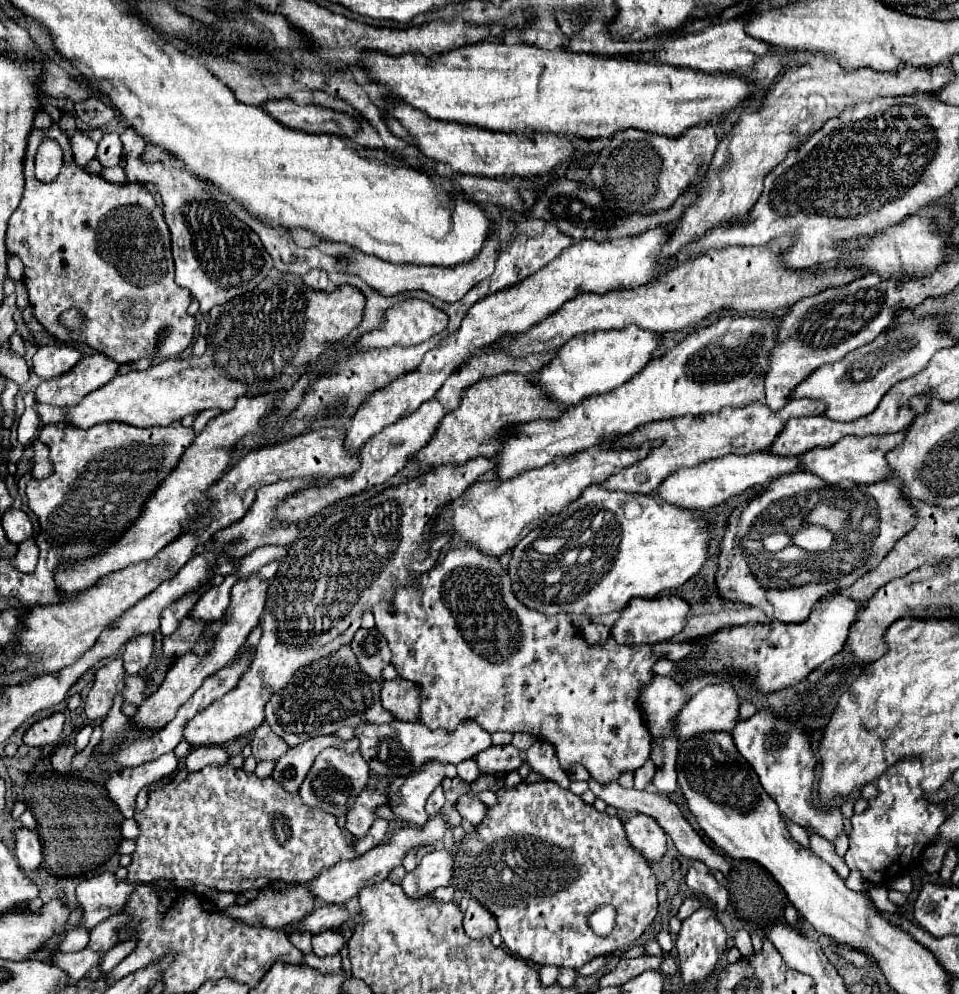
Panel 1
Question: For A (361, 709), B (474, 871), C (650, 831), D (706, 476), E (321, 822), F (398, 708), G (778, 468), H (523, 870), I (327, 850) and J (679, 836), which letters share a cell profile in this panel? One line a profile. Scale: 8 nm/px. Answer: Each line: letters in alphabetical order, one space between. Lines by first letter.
A
B H
C
D G
E I
F
J

